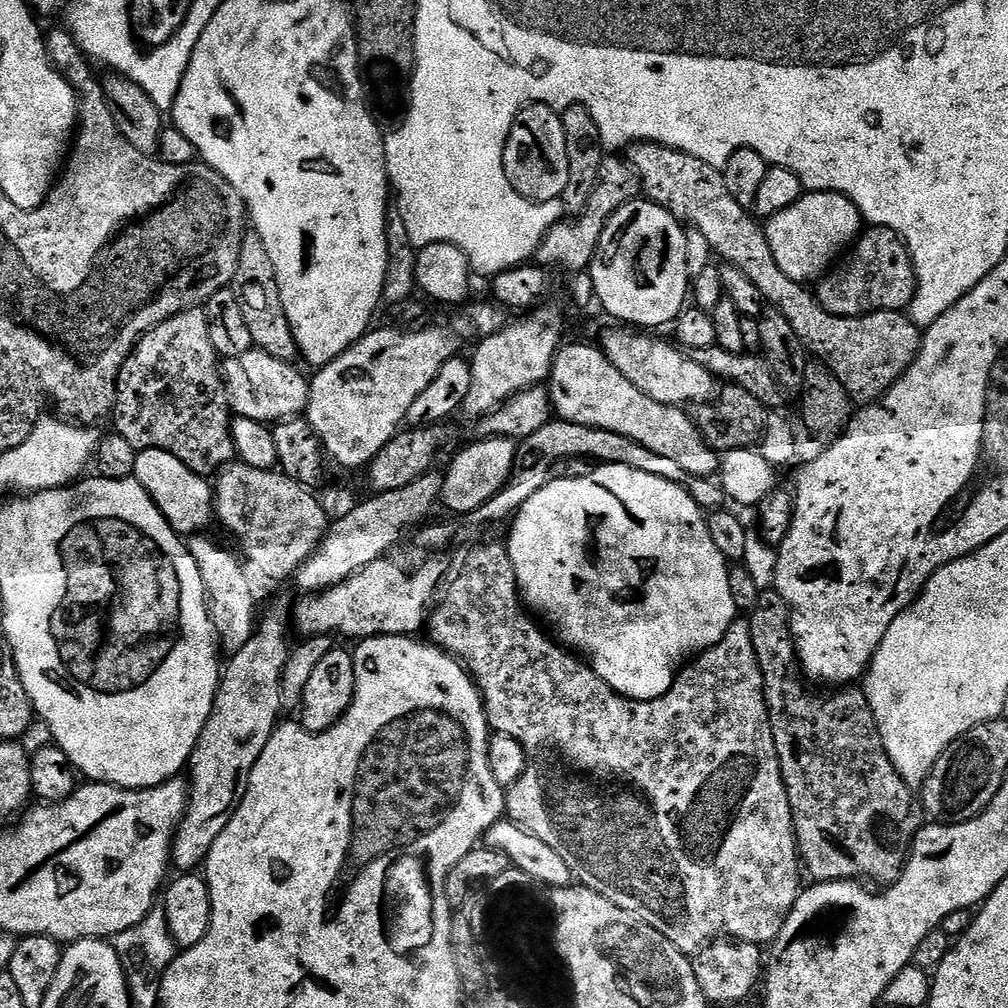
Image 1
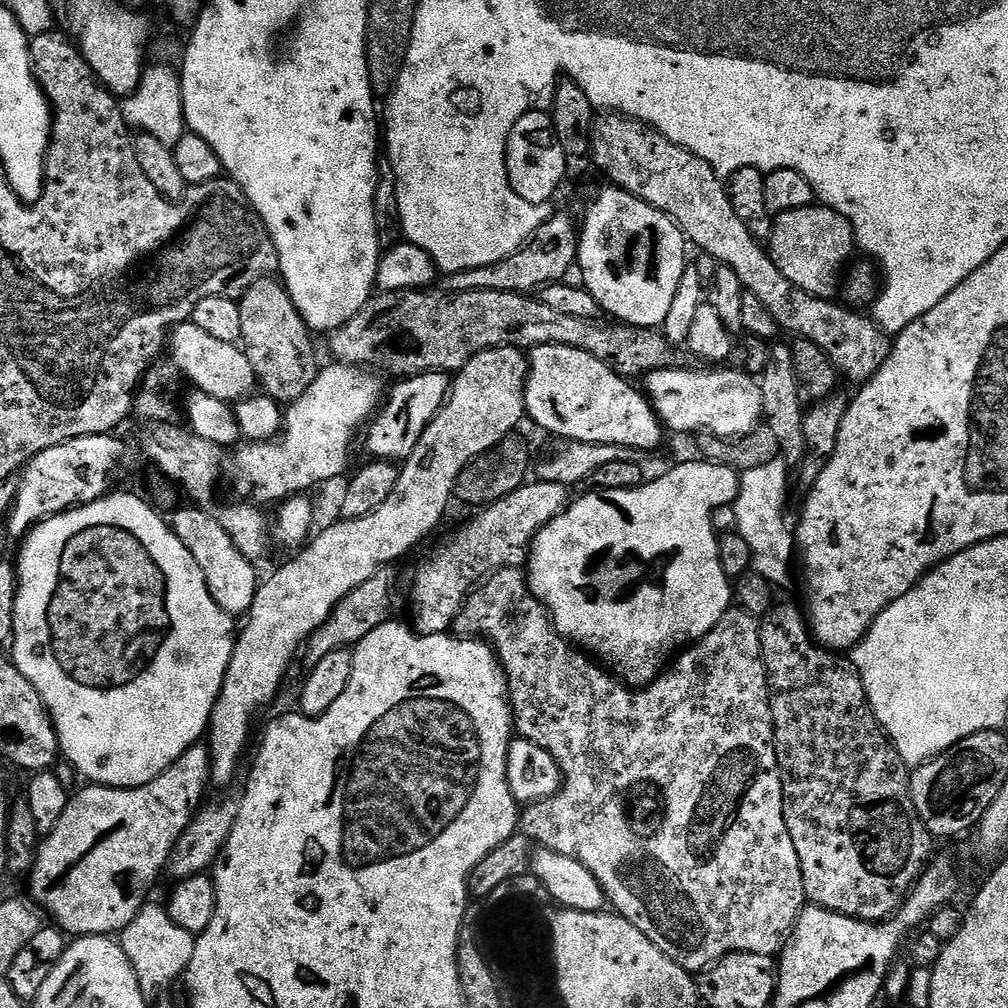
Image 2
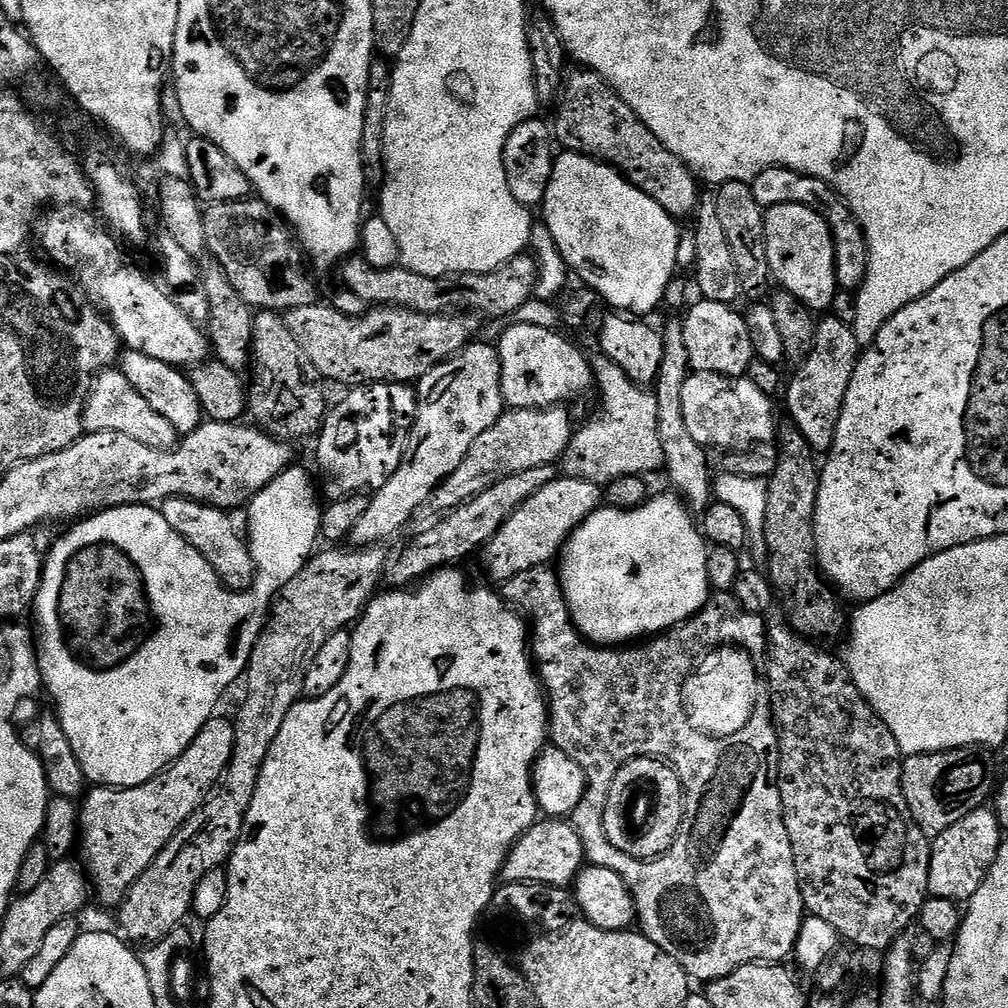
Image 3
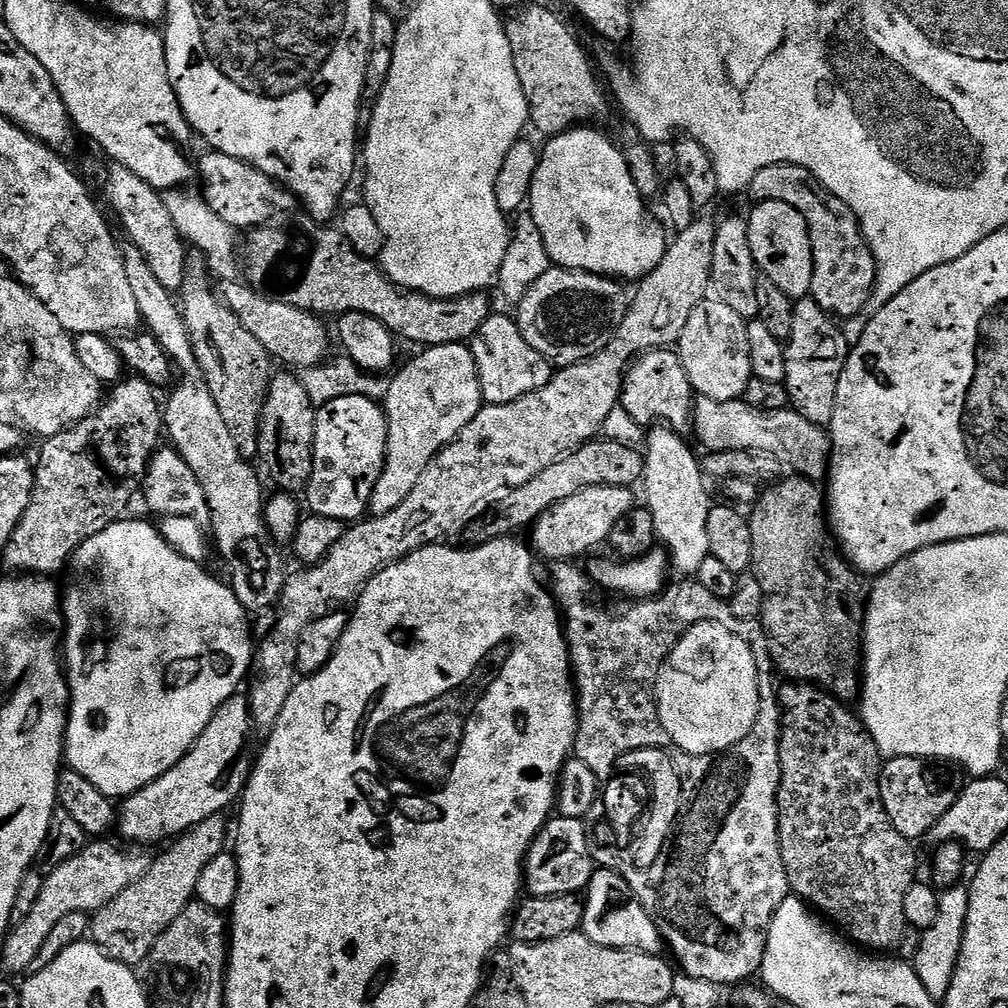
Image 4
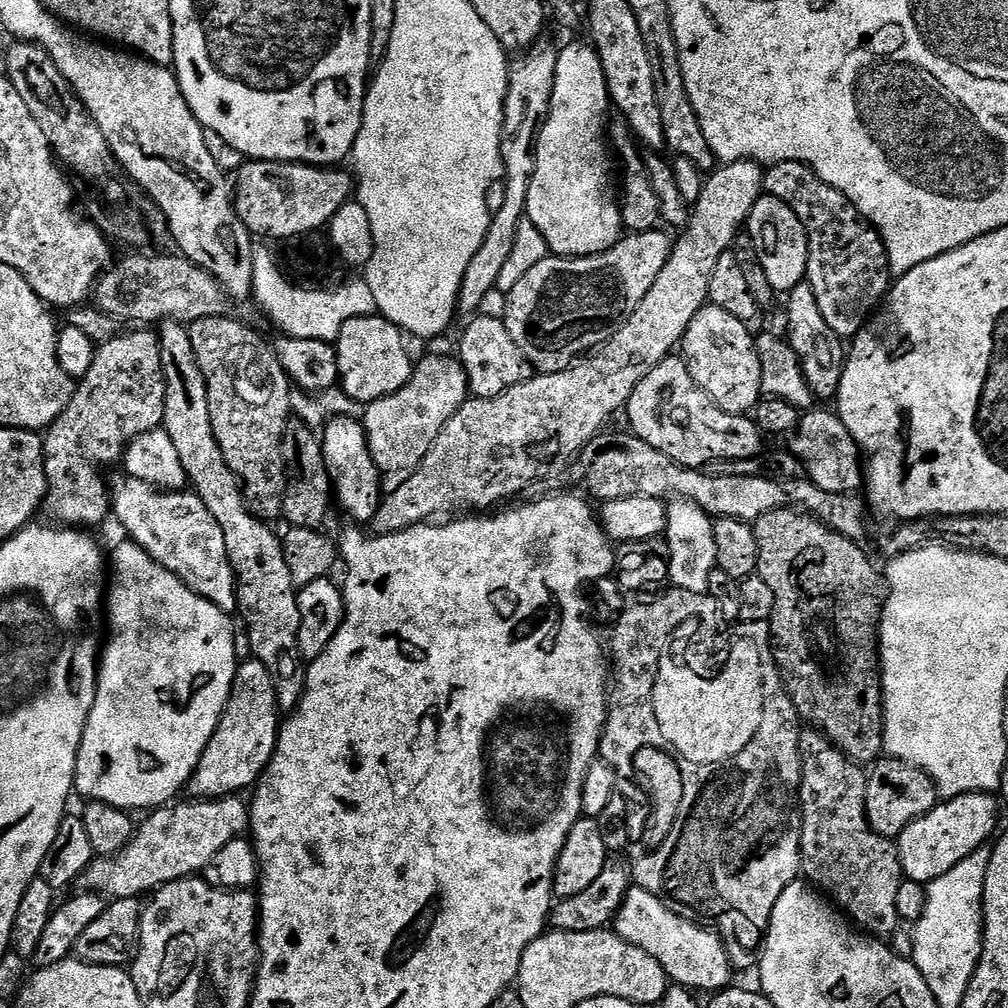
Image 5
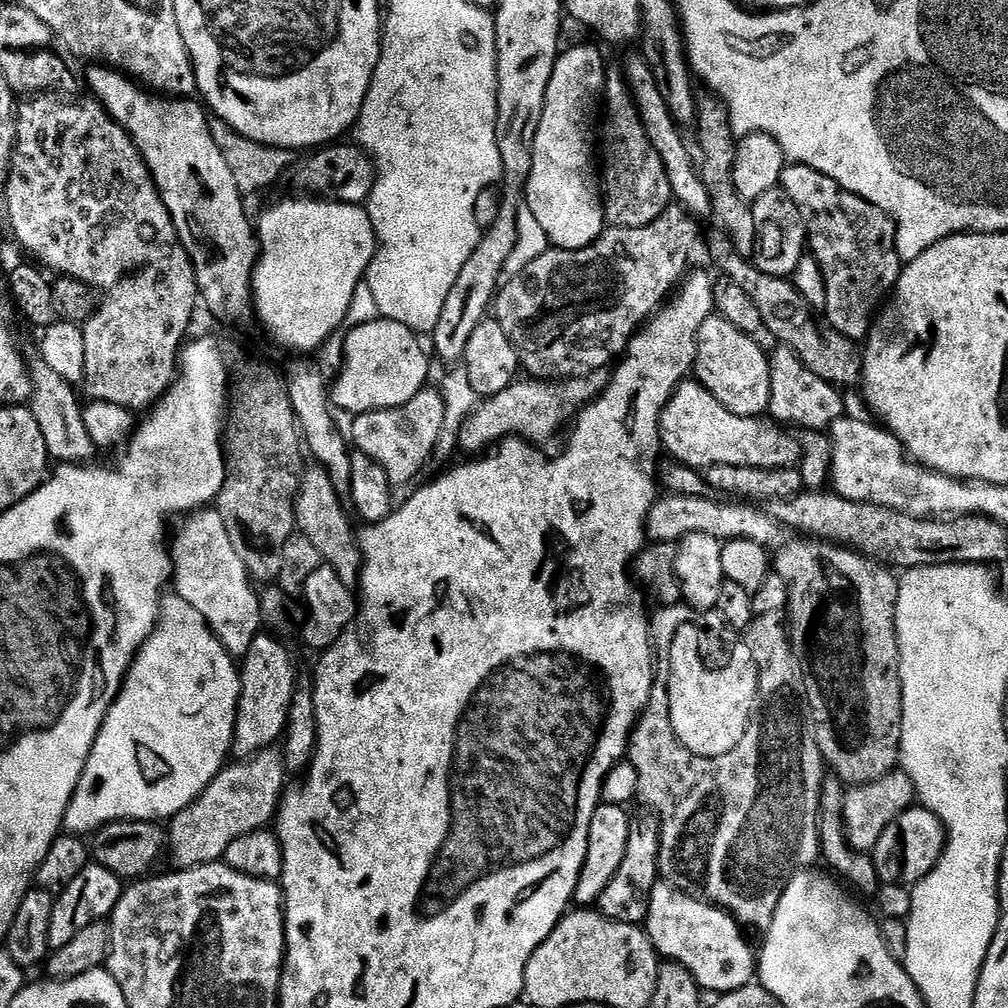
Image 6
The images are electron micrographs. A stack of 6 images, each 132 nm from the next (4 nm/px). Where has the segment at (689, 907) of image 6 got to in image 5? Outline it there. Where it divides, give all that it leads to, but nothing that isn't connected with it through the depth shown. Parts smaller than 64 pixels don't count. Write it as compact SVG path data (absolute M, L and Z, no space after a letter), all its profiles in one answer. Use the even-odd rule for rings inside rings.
M642 887L629 888L616 915L614 931L626 942L646 950L650 958L659 962L673 985L715 994L733 983L732 957L728 955L728 949L719 935L694 920L680 916L653 892L647 892Z

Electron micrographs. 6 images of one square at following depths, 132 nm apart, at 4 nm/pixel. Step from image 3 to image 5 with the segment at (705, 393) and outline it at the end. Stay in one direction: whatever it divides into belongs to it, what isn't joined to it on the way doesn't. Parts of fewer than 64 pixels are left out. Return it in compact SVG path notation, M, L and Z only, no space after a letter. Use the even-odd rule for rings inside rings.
M808 410L801 415L800 425L791 437L790 451L806 466L807 479L827 492L856 492L862 484L862 453L850 430L835 411Z

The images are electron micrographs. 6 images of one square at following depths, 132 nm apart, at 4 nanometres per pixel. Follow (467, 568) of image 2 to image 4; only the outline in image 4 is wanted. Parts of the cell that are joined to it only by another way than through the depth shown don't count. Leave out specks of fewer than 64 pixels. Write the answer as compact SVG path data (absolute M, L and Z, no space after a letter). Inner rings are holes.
M590 486L566 502L558 502L542 518L538 518L530 529L531 547L537 557L545 556L548 562L572 562L575 556L584 556L591 548L599 544L607 545L612 538L612 532L626 518L633 508L637 507L637 493L630 488L618 486Z

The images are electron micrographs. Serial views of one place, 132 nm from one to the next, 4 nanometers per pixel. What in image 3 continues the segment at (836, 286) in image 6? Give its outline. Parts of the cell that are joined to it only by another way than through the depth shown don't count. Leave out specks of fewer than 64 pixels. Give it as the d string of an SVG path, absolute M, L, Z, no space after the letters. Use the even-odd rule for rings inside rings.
M767 168L750 183L754 190L754 198L758 198L758 202L766 210L779 204L801 204L822 214L822 218L832 227L832 237L836 243L836 283L841 289L859 289L868 269L868 243L860 223L830 185L789 168Z

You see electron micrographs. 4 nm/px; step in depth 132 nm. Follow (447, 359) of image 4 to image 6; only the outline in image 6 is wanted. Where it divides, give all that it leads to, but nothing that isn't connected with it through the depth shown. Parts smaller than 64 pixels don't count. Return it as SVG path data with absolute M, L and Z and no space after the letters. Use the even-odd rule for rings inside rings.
M425 387L404 405L392 409L378 409L357 415L352 420L350 440L355 451L368 456L382 470L392 485L408 484L433 459L443 426L443 398L435 387Z

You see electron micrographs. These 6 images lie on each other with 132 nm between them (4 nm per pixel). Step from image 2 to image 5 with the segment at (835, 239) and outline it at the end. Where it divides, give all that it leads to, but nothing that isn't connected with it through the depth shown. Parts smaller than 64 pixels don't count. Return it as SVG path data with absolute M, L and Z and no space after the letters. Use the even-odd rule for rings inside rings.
M763 195L748 216L747 235L751 236L756 251L760 253L760 265L770 278L770 286L777 294L787 294L794 286L805 283L808 275L808 235L794 210L778 198Z

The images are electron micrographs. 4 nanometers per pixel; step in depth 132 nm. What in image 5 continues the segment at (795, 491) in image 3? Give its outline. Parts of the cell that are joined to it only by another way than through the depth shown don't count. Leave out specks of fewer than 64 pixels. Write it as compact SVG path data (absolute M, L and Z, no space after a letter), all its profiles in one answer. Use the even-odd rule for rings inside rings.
M795 507L770 510L770 514L762 514L754 522L758 538L758 574L774 594L774 614L770 621L772 630L772 653L776 655L776 669L780 672L783 691L787 692L801 721L808 720L813 729L819 730L831 742L833 747L845 752L847 756L861 766L871 766L881 759L884 752L884 681L880 661L880 618L884 614L886 599L886 580L878 569L872 565L872 560L860 549L857 541L838 534L817 516L797 510Z

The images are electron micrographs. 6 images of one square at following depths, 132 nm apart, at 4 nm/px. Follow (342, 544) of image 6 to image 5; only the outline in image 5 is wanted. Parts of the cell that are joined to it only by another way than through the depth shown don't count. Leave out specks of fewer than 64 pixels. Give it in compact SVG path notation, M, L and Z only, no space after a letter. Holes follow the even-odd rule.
M292 418L284 432L284 471L288 474L284 495L283 519L294 528L320 528L328 511L334 508L332 479L326 470L321 437L303 421Z

